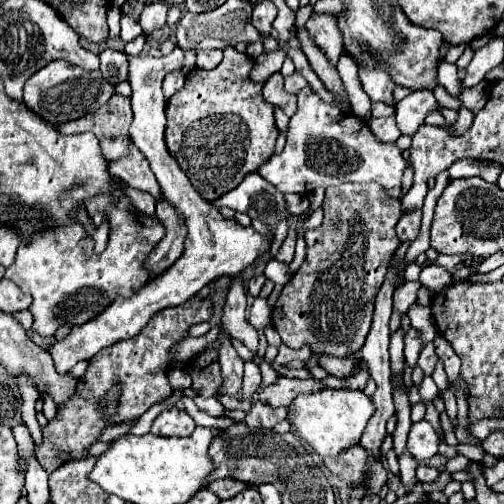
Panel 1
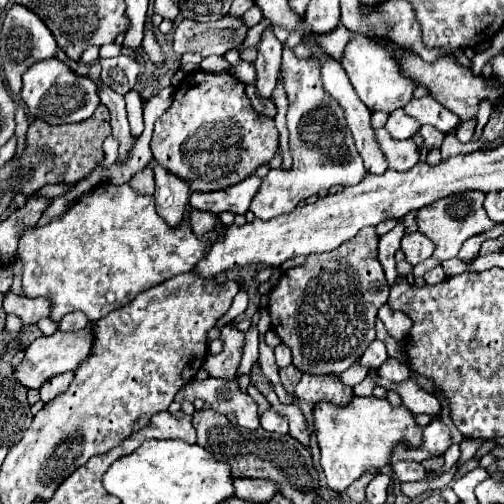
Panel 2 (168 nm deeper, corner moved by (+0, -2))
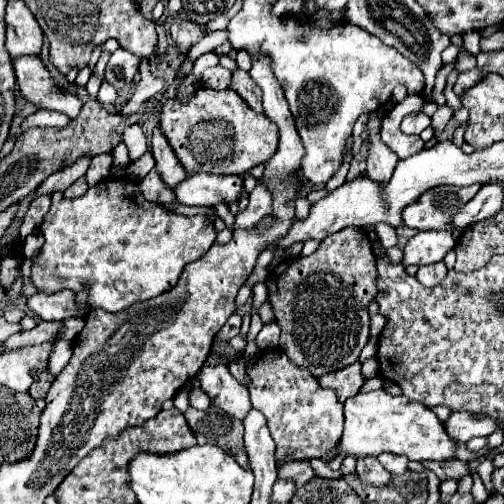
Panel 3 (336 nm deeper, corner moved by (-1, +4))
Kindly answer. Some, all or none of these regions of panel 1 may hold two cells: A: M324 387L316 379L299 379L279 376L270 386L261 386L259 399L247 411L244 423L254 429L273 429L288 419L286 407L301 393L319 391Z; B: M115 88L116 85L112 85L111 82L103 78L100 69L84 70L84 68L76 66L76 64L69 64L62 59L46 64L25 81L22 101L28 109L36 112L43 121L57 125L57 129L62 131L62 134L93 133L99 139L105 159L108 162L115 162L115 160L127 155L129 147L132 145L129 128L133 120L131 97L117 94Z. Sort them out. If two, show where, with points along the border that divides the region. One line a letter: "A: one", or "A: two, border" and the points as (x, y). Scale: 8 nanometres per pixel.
A: two, border (257, 399), (273, 407), (285, 407)
B: two, border (116, 93), (93, 112), (57, 125)

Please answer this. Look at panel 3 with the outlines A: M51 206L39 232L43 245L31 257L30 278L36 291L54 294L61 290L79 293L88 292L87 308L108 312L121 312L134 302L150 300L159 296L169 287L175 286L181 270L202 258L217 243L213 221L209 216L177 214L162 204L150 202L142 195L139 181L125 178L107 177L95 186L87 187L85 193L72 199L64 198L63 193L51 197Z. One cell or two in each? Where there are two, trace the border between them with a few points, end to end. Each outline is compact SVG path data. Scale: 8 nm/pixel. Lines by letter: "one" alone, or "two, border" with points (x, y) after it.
A: one

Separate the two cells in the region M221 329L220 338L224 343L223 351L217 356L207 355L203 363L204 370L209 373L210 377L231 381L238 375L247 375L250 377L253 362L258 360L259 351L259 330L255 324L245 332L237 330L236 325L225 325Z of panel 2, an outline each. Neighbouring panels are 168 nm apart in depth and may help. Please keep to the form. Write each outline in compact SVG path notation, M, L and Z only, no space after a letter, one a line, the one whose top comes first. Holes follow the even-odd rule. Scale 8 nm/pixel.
M251 324L245 333L245 344L242 354L242 360L238 369L238 375L247 375L250 377L253 362L258 360L259 351L259 330L255 324Z
M225 325L220 338L224 343L223 351L217 356L207 355L203 363L210 377L231 381L238 376L245 344L245 333L237 330L236 325Z

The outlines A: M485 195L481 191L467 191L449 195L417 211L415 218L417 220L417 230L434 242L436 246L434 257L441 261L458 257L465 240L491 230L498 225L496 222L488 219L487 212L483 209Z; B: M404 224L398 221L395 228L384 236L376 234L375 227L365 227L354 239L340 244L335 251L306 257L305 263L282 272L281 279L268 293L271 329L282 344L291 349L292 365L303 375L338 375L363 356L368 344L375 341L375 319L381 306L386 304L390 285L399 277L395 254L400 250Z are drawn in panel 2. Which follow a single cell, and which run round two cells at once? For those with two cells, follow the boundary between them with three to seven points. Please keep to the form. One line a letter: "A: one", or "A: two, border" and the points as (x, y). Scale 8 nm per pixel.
A: one
B: two, border (379, 236), (377, 259), (389, 285)

